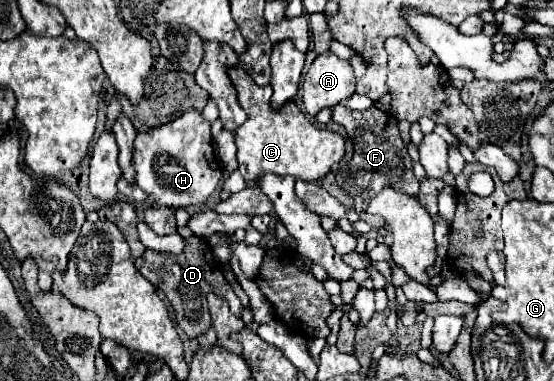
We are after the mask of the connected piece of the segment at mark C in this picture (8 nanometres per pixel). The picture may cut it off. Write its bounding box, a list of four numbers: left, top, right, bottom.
[228,67,344,185]

